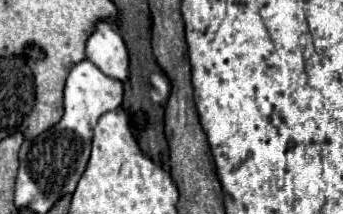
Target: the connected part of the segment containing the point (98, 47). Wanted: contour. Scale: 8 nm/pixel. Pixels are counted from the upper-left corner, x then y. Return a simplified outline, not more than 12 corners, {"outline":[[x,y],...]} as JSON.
{"outline":[[100,22],[86,58],[106,76],[128,80],[128,52],[112,24]]}

